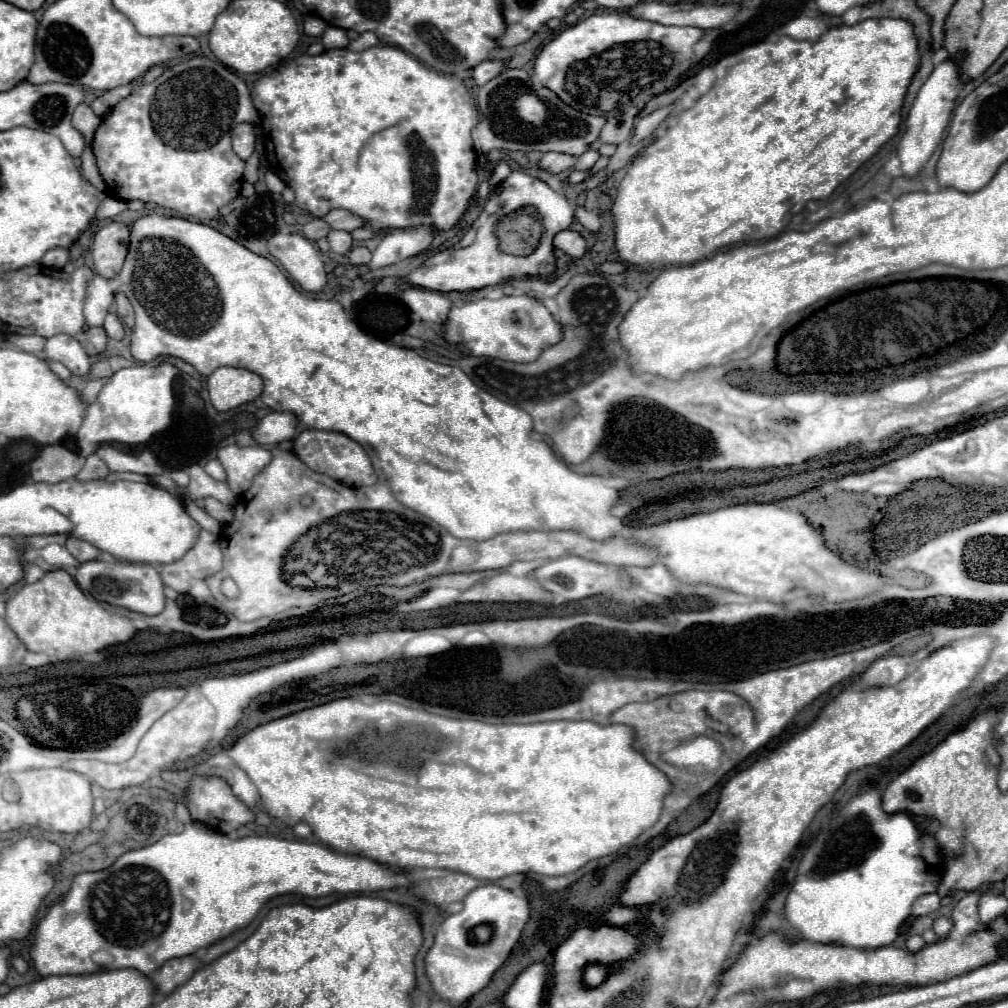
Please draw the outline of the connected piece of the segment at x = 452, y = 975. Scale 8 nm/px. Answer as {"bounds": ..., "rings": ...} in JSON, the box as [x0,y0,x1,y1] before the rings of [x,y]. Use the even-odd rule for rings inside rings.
{"bounds":[425,885,531,1001],"rings":[[[483,885],[473,889],[465,897],[463,909],[455,915],[449,915],[439,925],[435,943],[425,957],[427,975],[435,993],[445,1001],[467,1001],[471,995],[479,993],[509,957],[529,917],[531,911],[527,897],[519,897],[497,885]],[[445,949],[457,949],[459,953],[453,951],[455,955],[449,957]]]}

